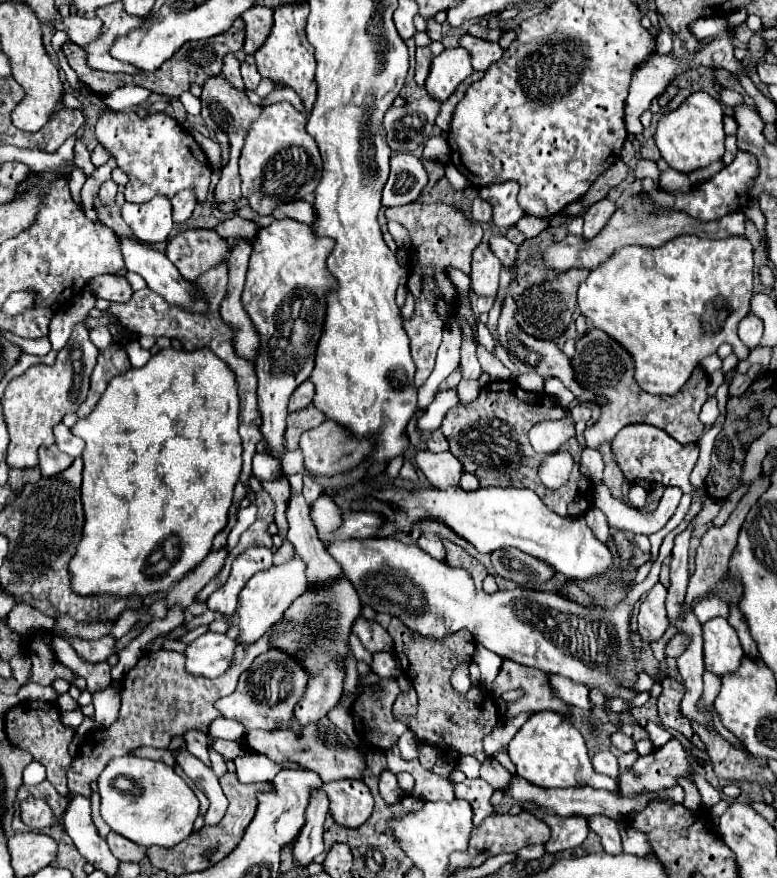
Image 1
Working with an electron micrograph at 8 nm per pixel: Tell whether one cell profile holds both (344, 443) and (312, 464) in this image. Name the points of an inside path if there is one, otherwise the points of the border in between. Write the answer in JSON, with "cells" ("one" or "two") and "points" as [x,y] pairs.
{"cells":"one","points":[[319,467]]}

